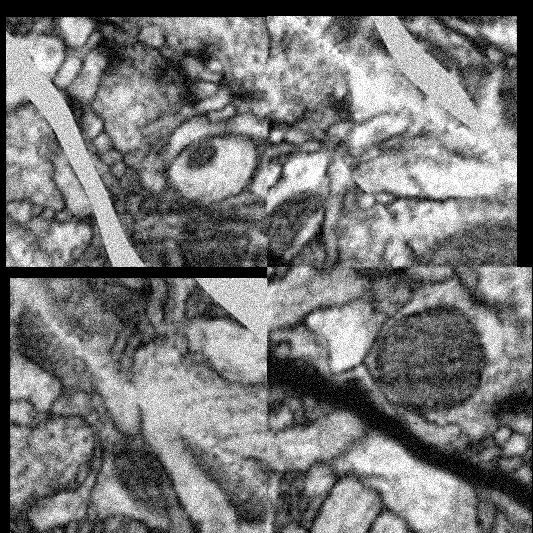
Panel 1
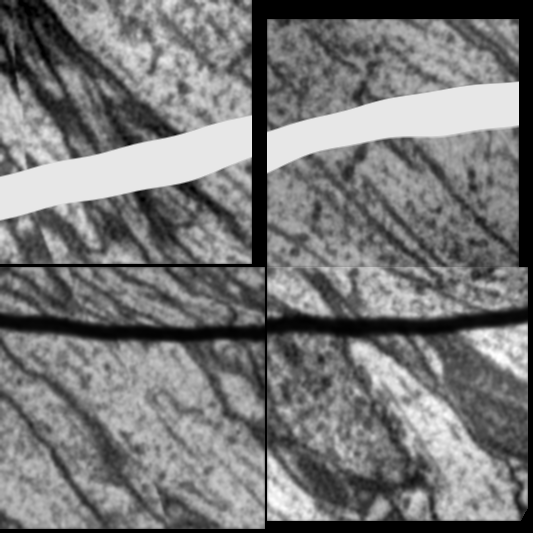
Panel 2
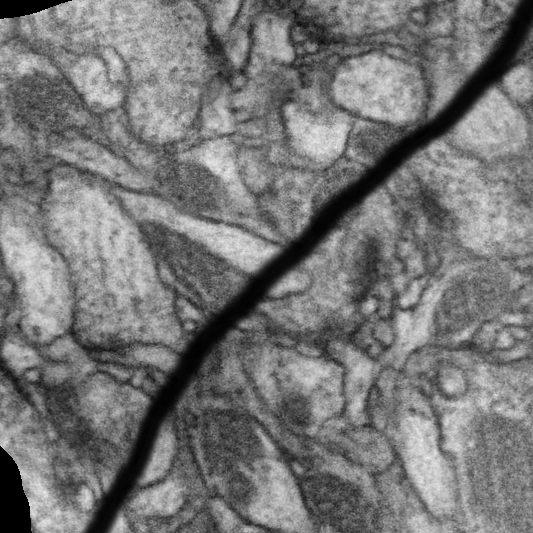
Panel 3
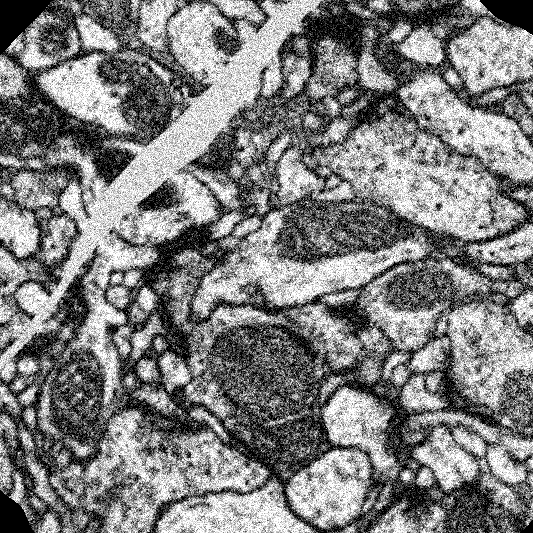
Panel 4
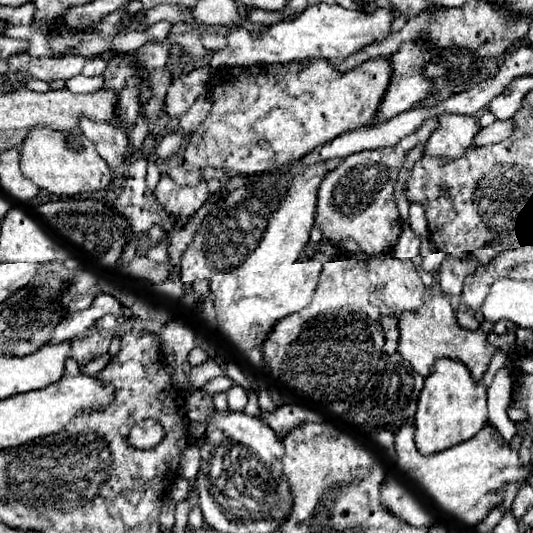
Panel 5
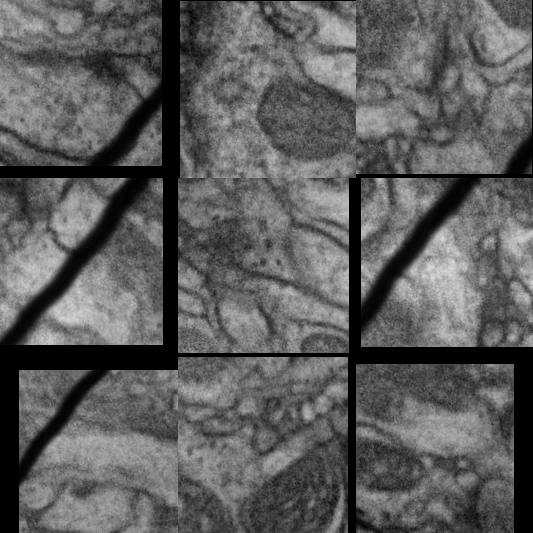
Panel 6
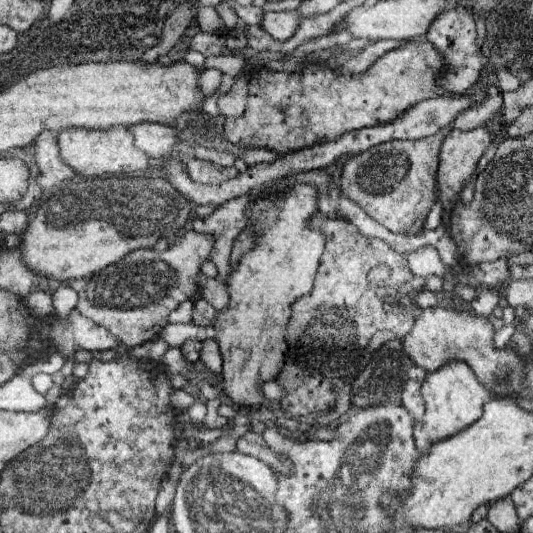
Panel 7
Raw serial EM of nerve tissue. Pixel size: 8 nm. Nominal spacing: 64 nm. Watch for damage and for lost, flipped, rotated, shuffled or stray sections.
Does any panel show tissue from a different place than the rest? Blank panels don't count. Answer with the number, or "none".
2

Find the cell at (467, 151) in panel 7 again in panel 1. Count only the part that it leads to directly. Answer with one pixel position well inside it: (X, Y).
(20, 380)

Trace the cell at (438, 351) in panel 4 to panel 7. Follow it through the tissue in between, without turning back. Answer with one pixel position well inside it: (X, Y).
(426, 262)

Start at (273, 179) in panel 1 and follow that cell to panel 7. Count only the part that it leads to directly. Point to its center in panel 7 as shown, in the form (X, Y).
(213, 420)

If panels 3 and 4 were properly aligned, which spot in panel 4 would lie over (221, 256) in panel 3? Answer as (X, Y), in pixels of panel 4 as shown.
(349, 255)

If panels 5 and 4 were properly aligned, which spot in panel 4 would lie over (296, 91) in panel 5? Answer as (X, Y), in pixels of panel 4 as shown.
(445, 175)

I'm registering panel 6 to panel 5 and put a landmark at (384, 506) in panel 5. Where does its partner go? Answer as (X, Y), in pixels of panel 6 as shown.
(158, 335)

